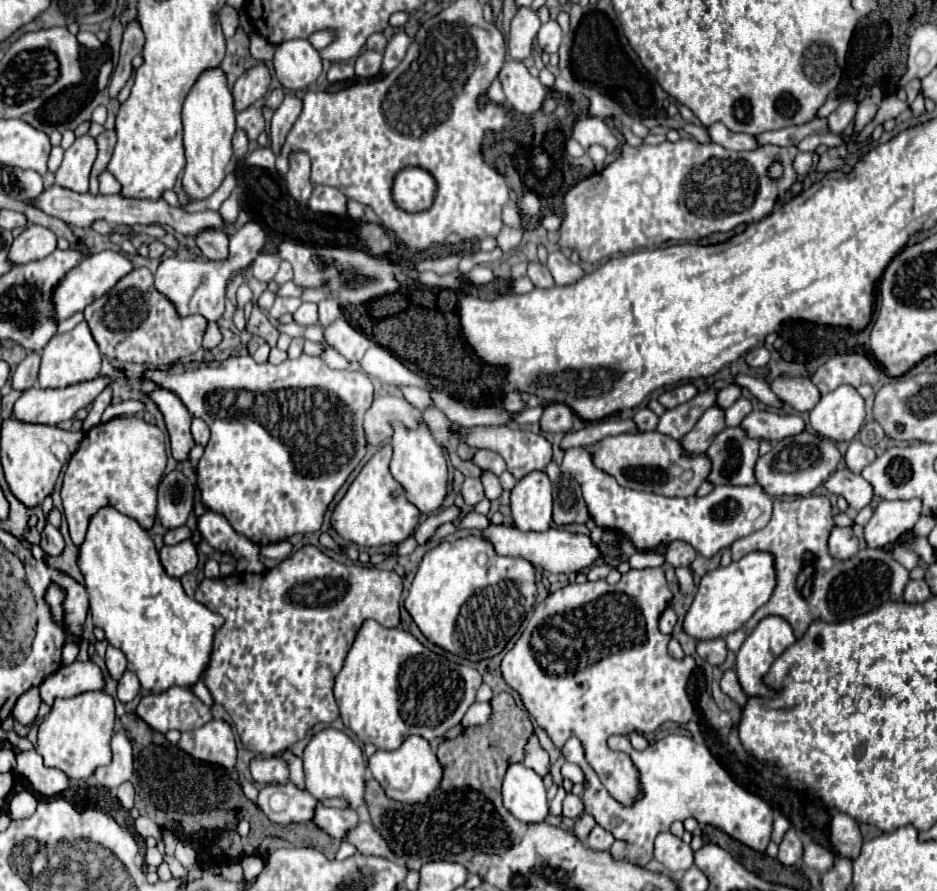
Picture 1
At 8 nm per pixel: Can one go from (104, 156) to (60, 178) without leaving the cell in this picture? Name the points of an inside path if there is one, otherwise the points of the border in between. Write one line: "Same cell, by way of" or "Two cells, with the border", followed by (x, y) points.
Two cells, with the border (88, 193), (88, 189), (90, 186), (90, 173), (98, 154), (98, 148), (95, 139)

